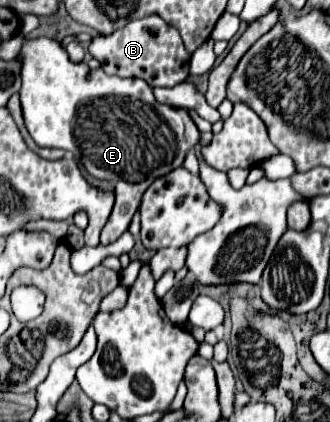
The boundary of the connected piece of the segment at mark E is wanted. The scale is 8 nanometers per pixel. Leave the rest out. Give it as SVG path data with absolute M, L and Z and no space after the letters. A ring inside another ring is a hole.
M24 38L24 46L16 56L22 64L22 88L20 88L20 104L26 130L34 138L38 146L46 148L62 148L70 150L76 160L84 164L90 176L106 180L106 182L142 182L156 180L166 176L170 170L182 166L184 156L192 150L200 132L190 118L190 114L182 108L172 108L156 102L152 94L152 86L148 86L140 78L118 78L104 74L102 68L90 70L84 62L70 62L64 46L58 40L50 38ZM116 120L118 128L112 126L108 132L108 122Z

